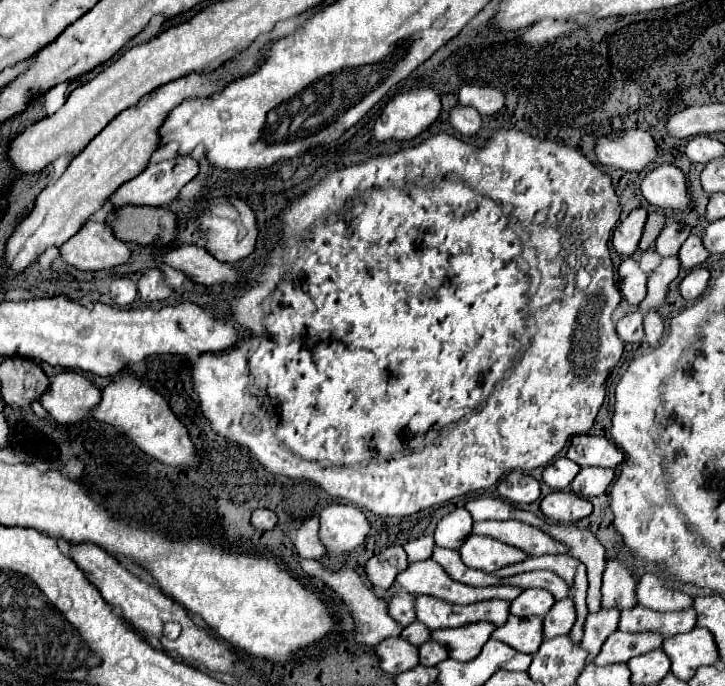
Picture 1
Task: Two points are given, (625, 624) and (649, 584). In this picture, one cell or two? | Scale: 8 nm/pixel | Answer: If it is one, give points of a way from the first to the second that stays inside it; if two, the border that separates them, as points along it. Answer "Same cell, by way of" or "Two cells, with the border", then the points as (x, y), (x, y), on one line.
Two cells, with the border (637, 605), (644, 606), (646, 609), (656, 610), (657, 612), (680, 612), (692, 607)

